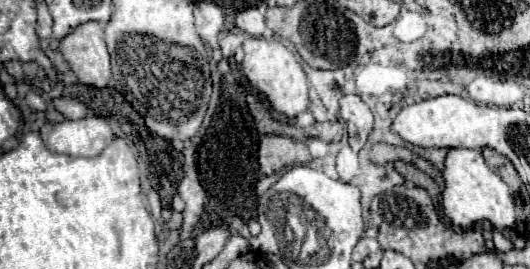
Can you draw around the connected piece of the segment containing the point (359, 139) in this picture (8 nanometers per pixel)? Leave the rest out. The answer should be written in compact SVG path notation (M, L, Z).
M344 95L340 99L340 115L348 127L350 147L354 151L360 151L372 129L372 111L358 95Z

